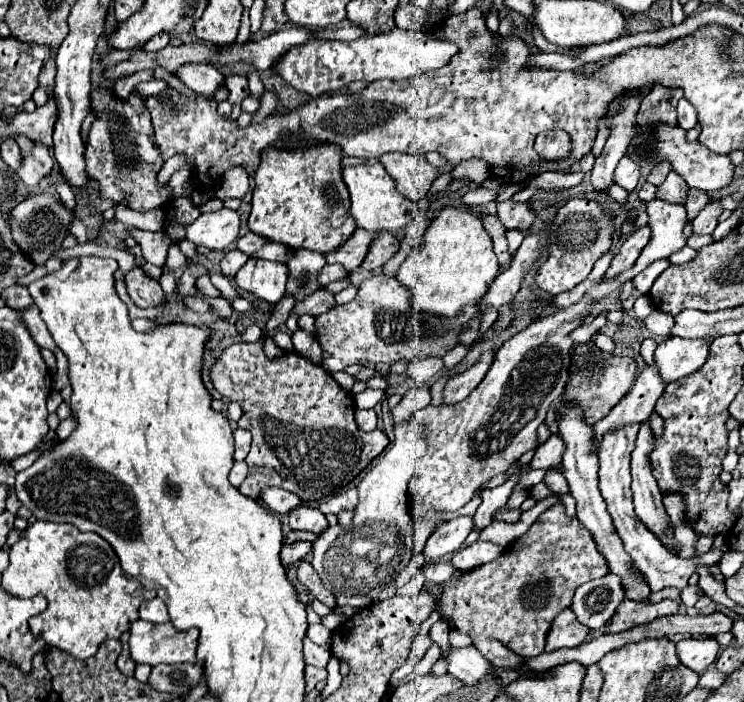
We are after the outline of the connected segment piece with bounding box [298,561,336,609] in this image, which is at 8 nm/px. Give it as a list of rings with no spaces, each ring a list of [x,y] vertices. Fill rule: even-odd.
[[[302,561],[302,563],[300,563],[300,567],[298,567],[298,581],[308,589],[308,593],[310,593],[312,597],[316,597],[318,601],[322,601],[322,603],[328,605],[330,609],[336,607],[334,595],[332,595],[328,589],[324,589],[318,573],[314,571],[314,567],[312,567],[308,561]]]

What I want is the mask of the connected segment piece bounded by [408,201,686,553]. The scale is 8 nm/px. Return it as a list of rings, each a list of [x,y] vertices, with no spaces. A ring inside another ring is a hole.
[[[650,201],[646,203],[646,213],[650,217],[648,225],[652,227],[652,239],[630,269],[610,279],[604,275],[600,283],[588,289],[578,303],[544,319],[532,321],[524,331],[508,339],[498,349],[498,357],[494,357],[494,365],[482,383],[464,401],[456,405],[428,405],[414,413],[414,421],[426,435],[428,449],[424,457],[418,459],[418,469],[408,485],[410,503],[414,503],[410,505],[414,523],[413,553],[420,553],[424,549],[426,539],[438,527],[438,521],[424,521],[424,513],[428,509],[448,513],[458,511],[472,499],[476,489],[480,489],[492,477],[504,473],[526,451],[536,449],[536,429],[546,419],[550,405],[560,399],[568,383],[568,369],[576,345],[570,339],[570,333],[584,323],[584,317],[592,311],[592,305],[608,297],[612,291],[622,289],[626,281],[644,271],[650,263],[662,257],[666,259],[686,245],[686,237],[682,235],[686,225],[684,205]]]

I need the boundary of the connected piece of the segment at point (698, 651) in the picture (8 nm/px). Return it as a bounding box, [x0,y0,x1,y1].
[676,637,718,673]

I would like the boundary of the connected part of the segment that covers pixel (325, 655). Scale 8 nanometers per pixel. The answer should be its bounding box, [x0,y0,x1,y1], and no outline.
[303,636,330,668]

